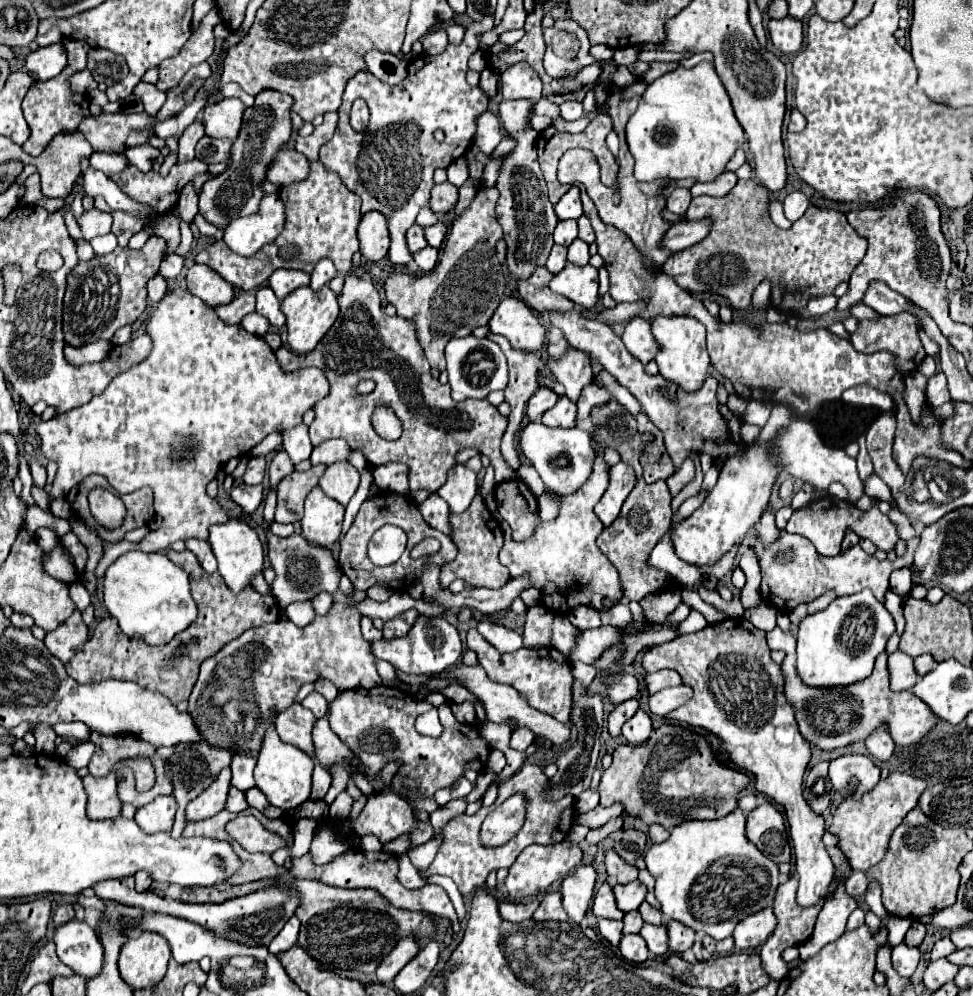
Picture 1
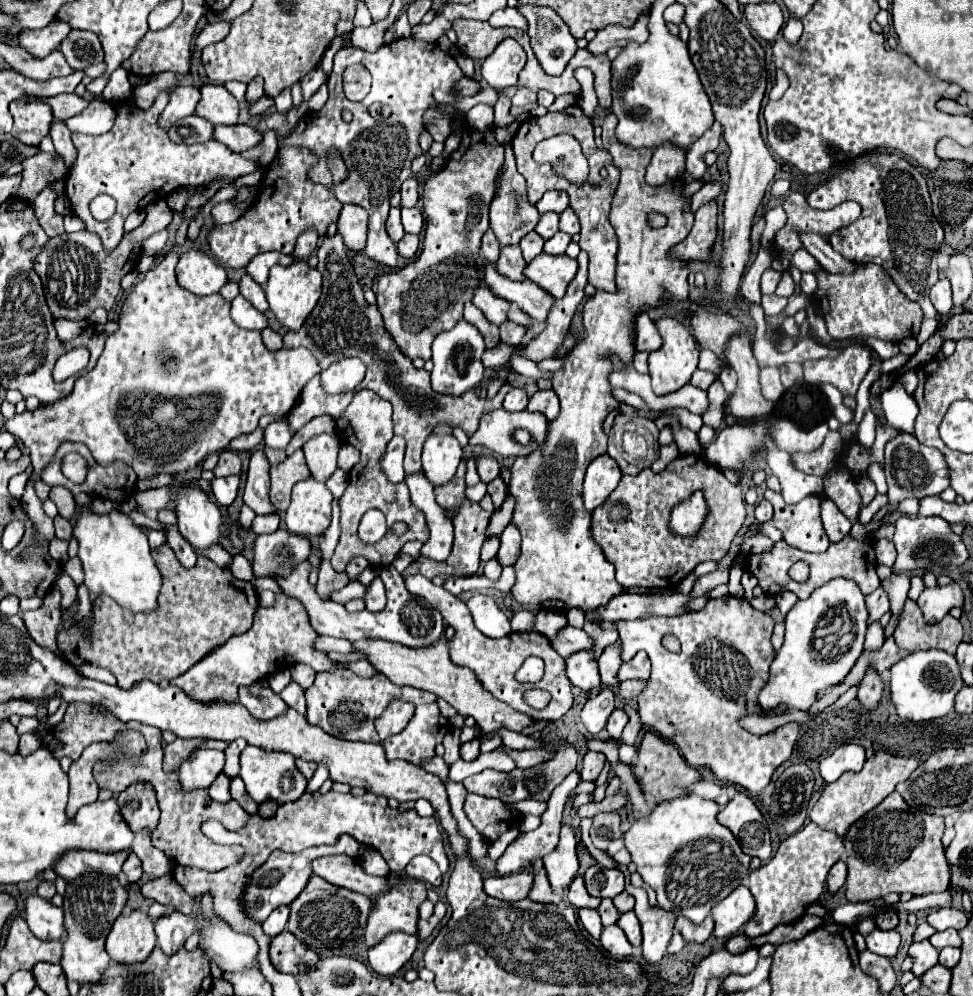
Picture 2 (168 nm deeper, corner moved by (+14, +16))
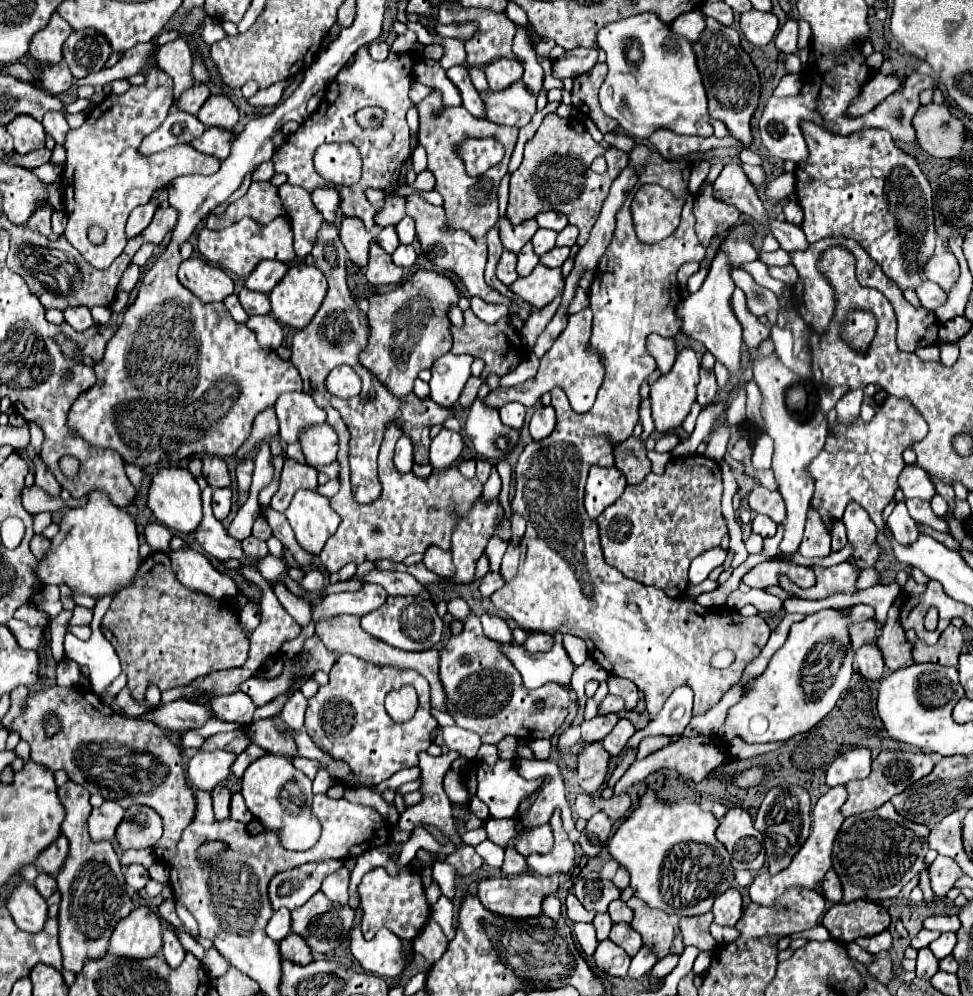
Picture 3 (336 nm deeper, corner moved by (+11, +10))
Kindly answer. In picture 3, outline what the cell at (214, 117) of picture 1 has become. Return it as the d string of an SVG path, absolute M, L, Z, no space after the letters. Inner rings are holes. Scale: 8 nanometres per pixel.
M210 96L196 114L196 118L204 126L218 126L232 130L234 124L238 122L238 108L226 96Z

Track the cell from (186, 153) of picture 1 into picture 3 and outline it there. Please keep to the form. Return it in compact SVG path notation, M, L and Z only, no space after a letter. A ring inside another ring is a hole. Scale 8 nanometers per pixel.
M194 84L192 88L188 88L182 96L180 96L180 104L178 108L184 110L184 112L190 112L190 114L196 114L200 110L200 106L208 100L210 96L210 90L206 84Z

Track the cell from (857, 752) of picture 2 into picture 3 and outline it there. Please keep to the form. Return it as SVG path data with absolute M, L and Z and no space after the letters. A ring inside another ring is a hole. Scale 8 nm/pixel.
M868 748L848 750L840 758L836 758L836 762L832 762L832 766L828 768L826 784L832 788L838 784L846 784L850 780L866 778L870 774L870 762L872 760Z

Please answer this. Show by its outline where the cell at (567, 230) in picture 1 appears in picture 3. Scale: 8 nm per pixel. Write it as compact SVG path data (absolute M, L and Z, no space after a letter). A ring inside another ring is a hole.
M540 228L540 230L534 234L534 238L532 238L534 254L536 254L536 256L546 254L548 250L552 250L552 248L554 248L554 242L556 242L556 232Z

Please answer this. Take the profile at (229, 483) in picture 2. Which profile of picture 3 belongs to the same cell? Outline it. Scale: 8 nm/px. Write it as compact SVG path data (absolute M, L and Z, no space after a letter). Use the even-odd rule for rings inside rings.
M230 488L214 490L212 510L214 510L214 516L216 516L218 520L224 520L224 518L230 514L230 506L232 506L232 490L230 490Z

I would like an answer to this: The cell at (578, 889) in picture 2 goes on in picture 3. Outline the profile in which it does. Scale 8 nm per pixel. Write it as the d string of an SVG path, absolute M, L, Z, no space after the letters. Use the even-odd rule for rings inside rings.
M568 894L566 898L566 916L572 920L572 922L592 922L592 918L596 914L584 910L584 906L580 906L578 898L574 894Z

